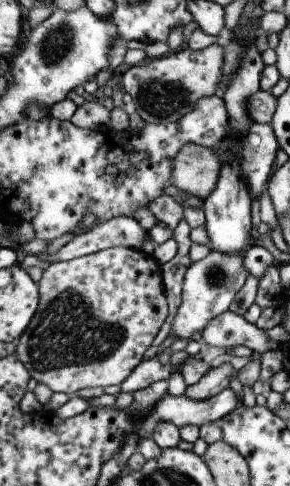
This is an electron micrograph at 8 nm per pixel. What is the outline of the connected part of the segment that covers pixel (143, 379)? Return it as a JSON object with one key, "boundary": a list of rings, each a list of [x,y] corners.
{"boundary":[[[157,358],[142,360],[134,369],[129,378],[121,383],[120,392],[129,392],[133,394],[135,390],[143,390],[149,388],[151,384],[155,384],[158,380],[168,380],[173,372],[173,364],[161,364]]]}

